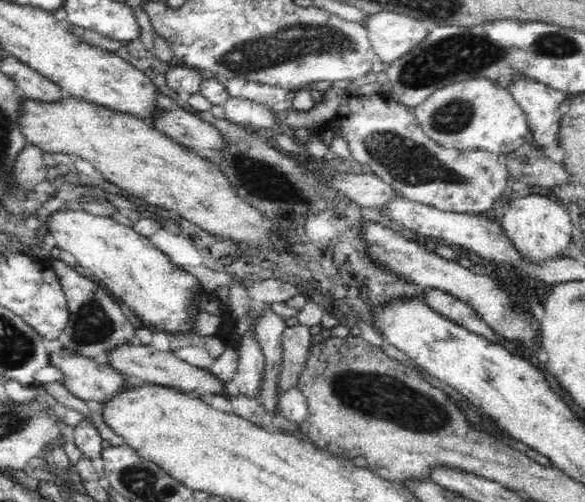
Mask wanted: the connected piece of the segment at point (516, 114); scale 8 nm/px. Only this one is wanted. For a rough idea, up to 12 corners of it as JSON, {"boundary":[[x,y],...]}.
{"boundary":[[485,75],[434,90],[412,112],[451,149],[503,155],[531,129]]}

